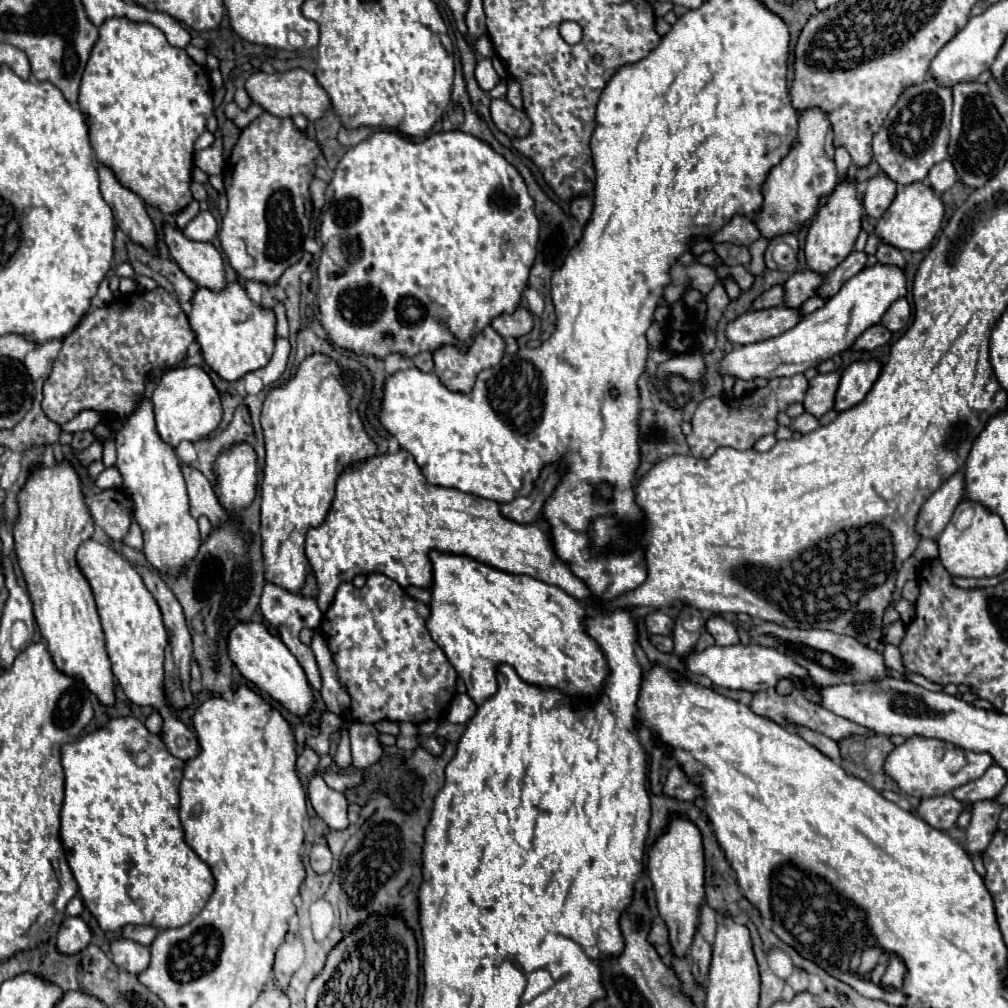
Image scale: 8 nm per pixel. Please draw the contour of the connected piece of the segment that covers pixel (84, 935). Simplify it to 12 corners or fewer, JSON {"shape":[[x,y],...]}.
{"shape":[[65,917],[59,953],[79,953],[91,941],[81,917]]}

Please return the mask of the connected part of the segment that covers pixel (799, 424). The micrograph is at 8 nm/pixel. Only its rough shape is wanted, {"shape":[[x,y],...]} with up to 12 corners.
{"shape":[[803,413],[791,421],[791,431],[811,433],[819,427],[817,417]]}

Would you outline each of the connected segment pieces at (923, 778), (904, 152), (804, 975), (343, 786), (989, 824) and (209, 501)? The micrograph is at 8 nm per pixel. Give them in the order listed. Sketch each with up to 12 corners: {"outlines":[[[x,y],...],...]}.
{"outlines":[[[909,737],[883,763],[907,795],[925,799],[993,765],[947,741]],[[905,89],[873,137],[899,187],[949,157],[951,89]],[[793,969],[787,985],[795,993],[807,991],[809,973]],[[363,771],[323,775],[331,789],[345,793],[363,781]],[[991,799],[973,805],[965,851],[987,849],[1003,807]],[[181,467],[189,493],[189,511],[209,517],[214,526],[227,519],[209,479]]]}

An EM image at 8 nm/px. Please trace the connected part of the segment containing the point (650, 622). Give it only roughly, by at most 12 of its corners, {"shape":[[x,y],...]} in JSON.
{"shape":[[663,611],[645,615],[645,627],[653,635],[671,635],[673,619]]}

